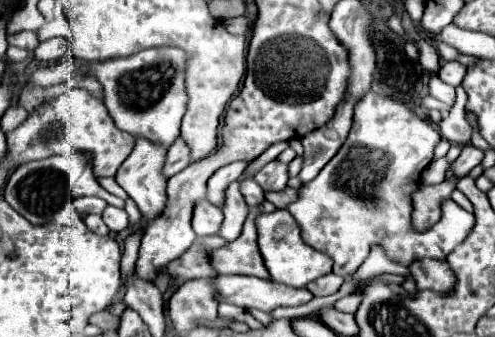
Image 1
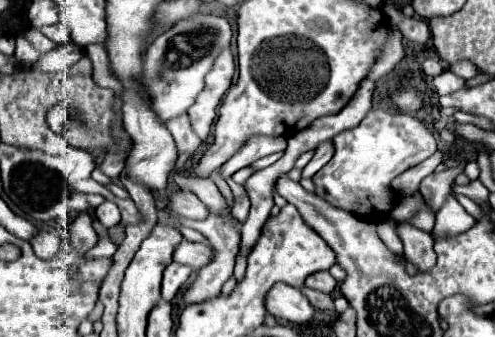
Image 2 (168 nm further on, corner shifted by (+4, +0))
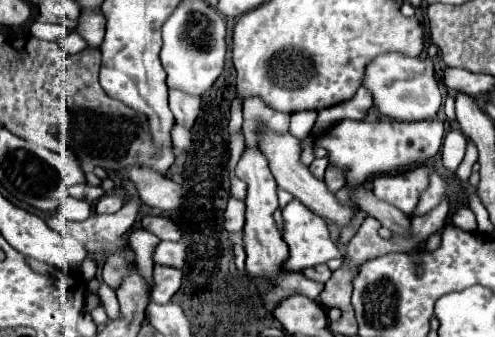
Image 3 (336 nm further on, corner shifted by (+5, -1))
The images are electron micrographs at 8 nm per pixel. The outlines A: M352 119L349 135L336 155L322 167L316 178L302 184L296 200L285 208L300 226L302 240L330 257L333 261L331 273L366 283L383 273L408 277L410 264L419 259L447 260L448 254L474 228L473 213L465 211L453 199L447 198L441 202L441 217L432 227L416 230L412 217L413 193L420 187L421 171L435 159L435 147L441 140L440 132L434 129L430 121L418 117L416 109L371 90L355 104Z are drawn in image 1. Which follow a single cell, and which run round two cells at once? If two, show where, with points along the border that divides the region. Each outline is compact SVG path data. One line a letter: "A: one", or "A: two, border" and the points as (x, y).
A: two, border (408, 267), (400, 262), (391, 260), (375, 245), (353, 272), (352, 278)

